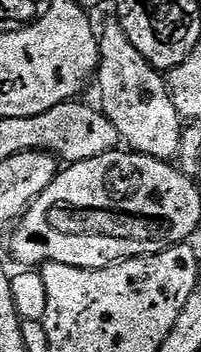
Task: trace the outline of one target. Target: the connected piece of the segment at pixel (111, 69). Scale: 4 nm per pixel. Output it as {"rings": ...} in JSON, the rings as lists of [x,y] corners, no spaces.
{"rings":[[[113,21],[106,27],[101,27],[98,39],[96,83],[98,82],[98,90],[102,93],[100,109],[112,120],[112,124],[131,151],[147,154],[153,158],[174,160],[174,157],[182,150],[182,126],[184,127],[184,120],[176,112],[174,95],[171,94],[170,87],[166,85],[165,77],[154,69],[151,62],[144,60],[144,56],[140,56],[140,52],[136,52],[136,44],[132,44],[132,40],[128,38],[128,32],[122,27],[121,21]]]}

